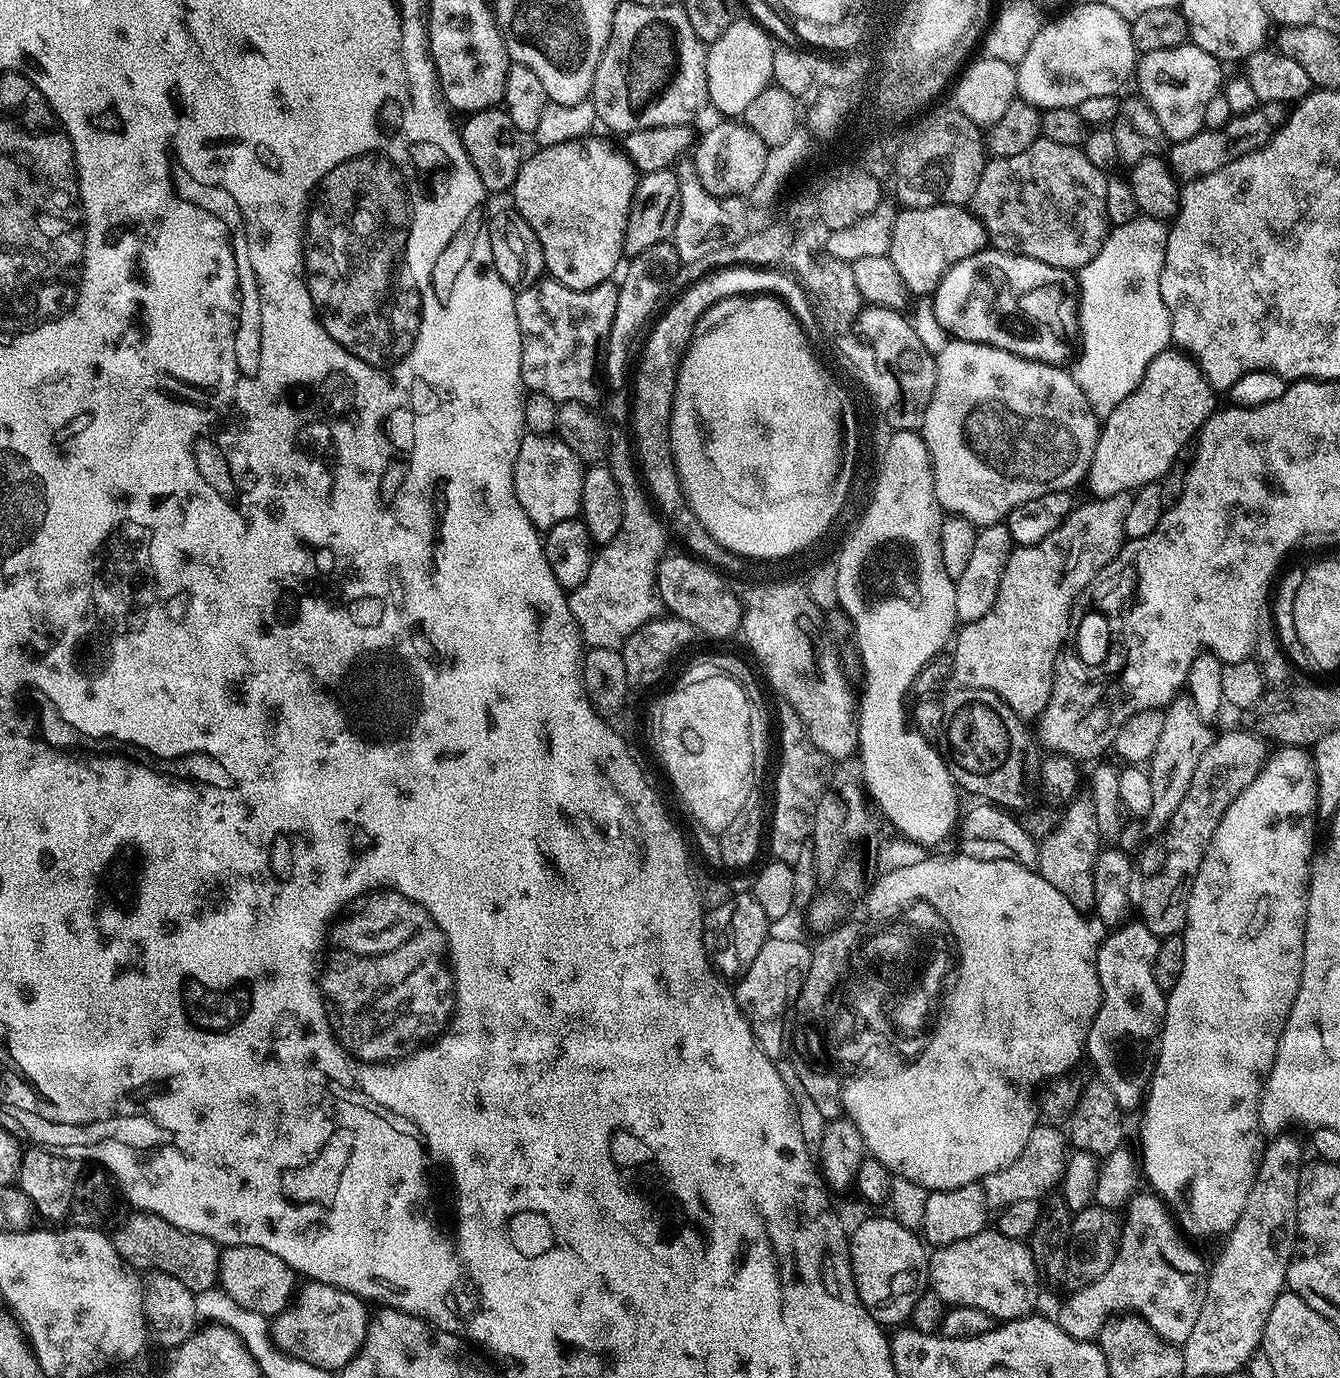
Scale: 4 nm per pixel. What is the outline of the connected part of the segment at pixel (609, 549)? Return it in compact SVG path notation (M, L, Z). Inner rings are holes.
M624 436L611 437L606 457L607 467L611 468L622 494L622 526L618 526L618 534L614 534L612 541L593 555L586 582L571 589L568 596L568 605L574 614L576 625L580 627L580 638L588 648L619 649L630 638L630 634L634 634L634 630L657 619L662 612L656 590L656 567L666 555L666 528L661 517L654 511L647 491L642 487L630 451L629 437Z

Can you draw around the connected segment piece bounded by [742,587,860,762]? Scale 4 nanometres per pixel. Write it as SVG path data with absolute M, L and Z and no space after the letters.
M771 587L753 592L751 599L742 606L742 637L758 663L764 667L768 684L780 696L788 699L787 707L798 714L812 745L829 761L837 762L855 757L860 743L858 731L858 696L852 693L853 685L844 675L840 656L831 643L816 641L816 626L825 623L825 613L816 615L816 608L809 603L808 596L796 587Z

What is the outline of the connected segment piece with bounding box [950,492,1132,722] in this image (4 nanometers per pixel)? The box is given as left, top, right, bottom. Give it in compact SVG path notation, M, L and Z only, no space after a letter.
M1119 492L1113 496L1101 496L1099 498L1089 499L1089 501L1089 504L1084 504L1081 508L1080 505L1073 507L1072 512L1065 518L1064 524L1058 526L1058 530L1054 530L1046 538L1042 538L1042 542L1038 542L1034 546L1026 546L1025 548L1019 546L1013 547L1010 558L1004 567L1002 582L998 586L998 598L994 598L994 606L990 606L990 610L986 610L986 614L982 614L982 618L963 625L954 636L954 647L950 652L953 660L952 680L961 688L985 688L994 694L998 694L1006 702L1006 706L1010 706L1010 710L1014 710L1014 714L1018 714L1020 719L1025 722L1035 721L1046 710L1046 706L1050 702L1050 698L1052 697L1052 671L1054 670L1054 662L1056 661L1056 655L1065 647L1064 639L1069 639L1070 621L1076 600L1080 597L1080 593L1084 591L1084 587L1120 553L1120 547L1126 543L1124 523L1126 522L1126 510L1130 510L1132 496L1127 492Z

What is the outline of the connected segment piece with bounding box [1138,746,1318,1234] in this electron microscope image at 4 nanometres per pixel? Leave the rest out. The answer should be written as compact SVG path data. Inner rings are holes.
M1284 746L1276 753L1269 755L1264 761L1264 767L1260 769L1260 773L1254 778L1254 782L1250 782L1250 786L1246 786L1246 790L1242 790L1242 794L1238 794L1238 798L1234 798L1234 802L1230 802L1230 806L1226 810L1226 814L1222 814L1222 822L1218 822L1218 830L1214 830L1214 834L1208 843L1206 854L1202 858L1202 866L1198 866L1198 878L1194 878L1194 886L1192 893L1188 899L1188 921L1182 933L1184 938L1184 965L1182 966L1182 974L1178 978L1178 986L1174 986L1172 991L1167 993L1168 1012L1164 1015L1164 1029L1160 1032L1160 1046L1156 1057L1156 1069L1152 1071L1152 1086L1148 1090L1147 1097L1142 1105L1142 1113L1144 1112L1144 1121L1140 1124L1140 1148L1138 1147L1139 1155L1142 1157L1142 1172L1152 1183L1151 1191L1159 1194L1161 1197L1169 1198L1175 1192L1184 1192L1184 1196L1188 1199L1188 1212L1201 1224L1204 1228L1209 1228L1212 1232L1221 1232L1227 1234L1232 1231L1233 1226L1238 1222L1238 1218L1242 1214L1242 1210L1246 1210L1246 1198L1250 1194L1252 1183L1256 1178L1256 1172L1259 1170L1261 1153L1265 1149L1266 1140L1260 1130L1260 1093L1264 1087L1265 1079L1272 1070L1272 1064L1276 1060L1276 1051L1280 1045L1280 1035L1286 1026L1286 1018L1290 1014L1290 1010L1294 1006L1294 998L1298 994L1298 986L1302 982L1302 958L1304 957L1304 927L1306 926L1306 918L1308 917L1308 878L1310 875L1310 865L1314 859L1314 853L1318 848L1318 840L1316 844L1316 819L1318 813L1316 811L1316 771L1312 765L1311 755L1303 748L1295 746Z

